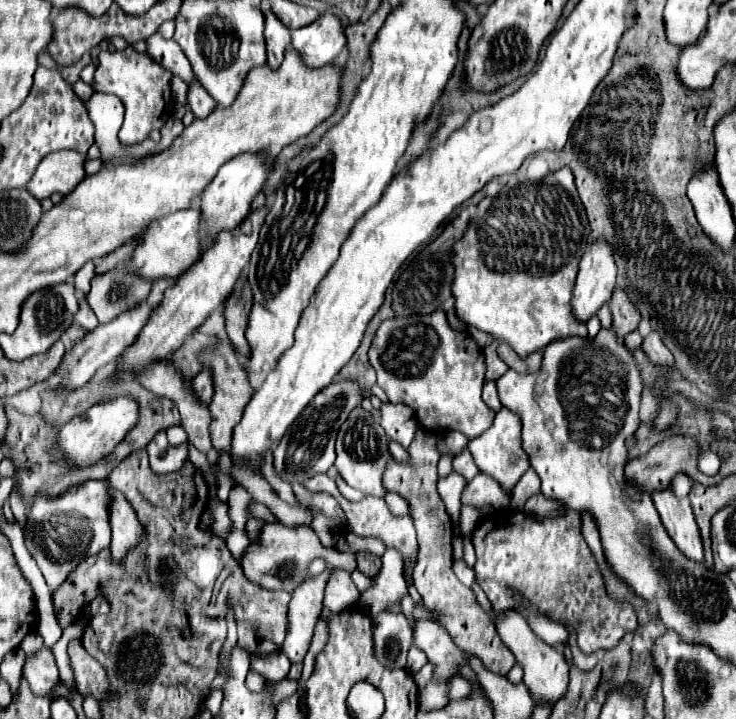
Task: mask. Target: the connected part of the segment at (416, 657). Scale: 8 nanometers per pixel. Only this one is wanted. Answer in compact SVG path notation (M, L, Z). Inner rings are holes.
M413 646L413 648L409 650L409 658L407 658L407 666L405 666L405 670L409 670L409 674L417 674L425 664L427 664L425 652L421 652L419 648Z

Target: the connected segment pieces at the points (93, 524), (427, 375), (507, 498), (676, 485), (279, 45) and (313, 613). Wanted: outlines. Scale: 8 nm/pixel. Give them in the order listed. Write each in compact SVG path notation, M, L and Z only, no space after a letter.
M81 482L81 486L71 486L65 494L55 498L35 496L33 504L27 512L25 524L25 544L37 566L41 568L45 582L51 590L57 590L67 574L79 566L85 558L97 554L107 548L111 542L111 526L109 526L109 484L101 482Z
M443 310L427 316L385 320L369 348L369 362L389 402L409 406L425 432L439 434L451 430L473 440L495 418L495 412L481 400L481 386L485 382L483 350L467 332L455 332L447 324Z
M477 474L471 482L467 482L463 490L463 504L471 506L493 506L495 510L507 510L511 502L511 494L501 488L501 484L487 474Z
M677 474L677 476L673 478L671 486L673 486L673 492L675 492L677 496L687 496L689 490L691 490L691 486L693 486L693 482L691 482L691 478L685 476L685 474Z
M265 12L265 42L267 42L267 66L277 70L283 62L283 54L291 44L291 30L283 26L273 12Z
M327 568L323 574L297 586L293 592L289 602L289 628L281 648L292 663L303 662L309 650L313 628L323 610L323 590L331 572L333 568Z

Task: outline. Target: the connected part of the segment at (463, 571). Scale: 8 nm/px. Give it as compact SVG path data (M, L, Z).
M453 560L453 571L461 583L466 583L466 586L477 584L477 577L472 568L467 566L464 560Z

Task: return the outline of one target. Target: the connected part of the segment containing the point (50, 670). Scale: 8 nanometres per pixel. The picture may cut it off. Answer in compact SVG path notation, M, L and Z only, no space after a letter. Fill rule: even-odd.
M49 648L37 650L33 656L27 656L23 664L23 676L29 682L29 688L37 696L51 694L53 686L59 682L59 670Z

